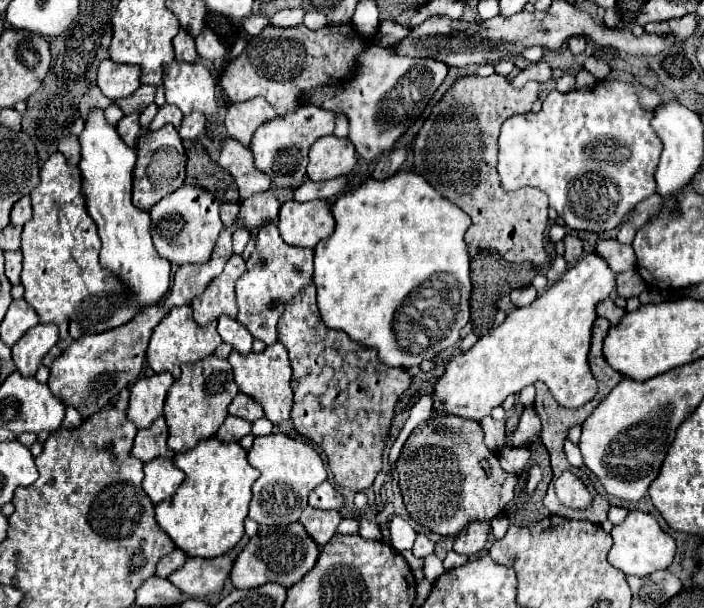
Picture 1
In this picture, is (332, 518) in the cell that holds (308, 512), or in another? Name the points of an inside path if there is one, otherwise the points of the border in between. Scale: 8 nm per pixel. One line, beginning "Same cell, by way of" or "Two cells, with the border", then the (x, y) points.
Same cell, by way of (320, 514)

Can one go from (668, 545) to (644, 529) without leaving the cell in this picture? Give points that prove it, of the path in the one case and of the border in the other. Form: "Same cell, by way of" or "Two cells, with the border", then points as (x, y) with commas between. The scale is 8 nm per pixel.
Same cell, by way of (655, 542)

